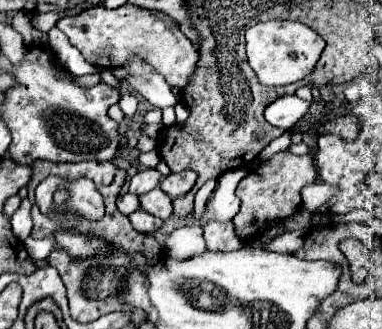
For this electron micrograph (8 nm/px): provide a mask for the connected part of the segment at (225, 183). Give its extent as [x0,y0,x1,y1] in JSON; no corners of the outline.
[205,169,247,221]

